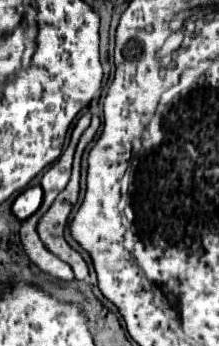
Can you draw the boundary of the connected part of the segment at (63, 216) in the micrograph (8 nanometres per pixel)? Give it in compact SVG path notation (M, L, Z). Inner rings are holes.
M94 115L94 117L92 117L90 127L86 129L86 133L82 133L80 143L78 143L78 147L76 147L76 155L74 155L74 167L72 167L70 183L68 183L68 185L66 185L66 189L56 197L56 201L52 203L52 207L48 209L48 213L44 213L44 215L42 215L42 219L40 219L40 223L38 223L38 235L40 235L40 239L42 239L42 243L44 243L44 245L54 253L54 255L58 255L62 261L66 261L66 263L72 267L72 271L74 271L74 277L76 277L76 279L86 279L86 277L88 277L88 265L86 265L86 261L82 259L82 255L80 255L76 249L72 249L72 247L68 245L68 241L66 241L66 237L64 237L64 229L66 229L66 223L68 223L70 211L72 211L72 207L76 205L76 201L78 201L78 193L80 193L80 159L82 159L82 153L84 153L86 145L88 145L88 143L92 141L92 137L96 135L98 125L100 125L100 119L98 119L98 115Z

